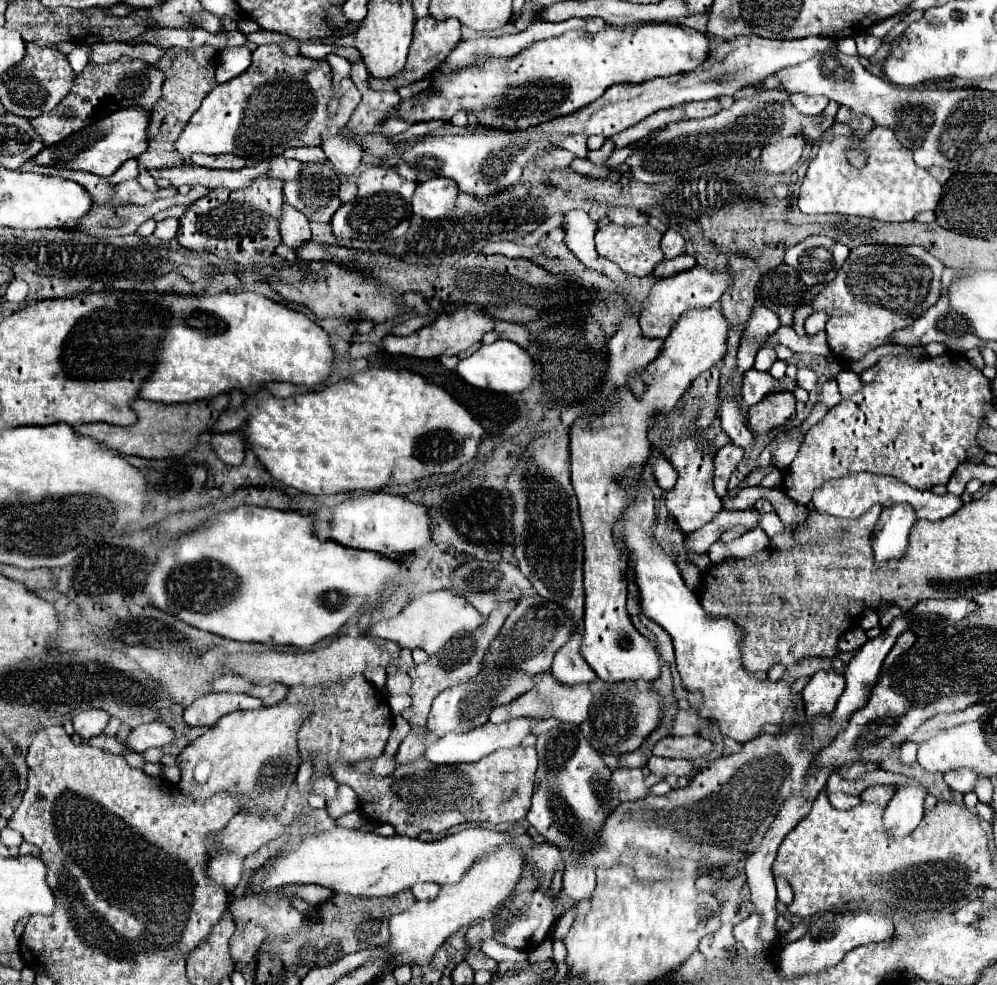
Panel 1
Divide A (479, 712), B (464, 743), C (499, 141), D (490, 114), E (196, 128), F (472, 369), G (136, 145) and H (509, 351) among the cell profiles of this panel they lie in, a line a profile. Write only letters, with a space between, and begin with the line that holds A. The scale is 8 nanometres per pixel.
A
B
C
D
E
F H
G

